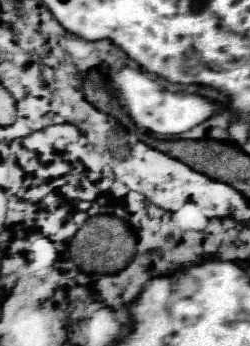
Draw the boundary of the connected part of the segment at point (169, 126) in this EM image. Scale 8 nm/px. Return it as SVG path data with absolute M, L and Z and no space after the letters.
M120 67L120 69L112 69L110 71L112 77L112 85L116 87L116 91L120 91L120 97L124 101L126 111L130 113L132 121L136 125L142 125L144 129L152 131L152 133L160 133L160 135L180 135L184 131L190 131L192 127L204 123L206 119L222 113L222 107L202 95L192 95L192 93L170 93L166 89L162 89L160 83L156 83L154 79L150 79L150 75L130 69L130 67Z

